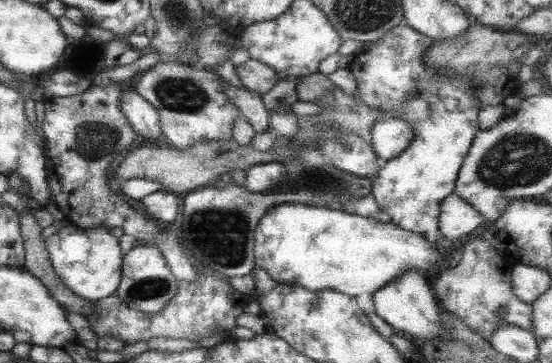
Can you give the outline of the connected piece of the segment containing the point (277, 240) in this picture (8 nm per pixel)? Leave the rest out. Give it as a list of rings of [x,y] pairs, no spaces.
[[[276,205],[272,207],[254,229],[254,257],[256,269],[266,271],[274,281],[286,285],[298,285],[308,291],[338,291],[352,299],[364,293],[378,291],[392,279],[398,279],[406,271],[422,271],[438,265],[444,253],[444,243],[430,245],[418,233],[402,231],[392,221],[380,223],[346,211],[330,211],[306,205]]]

